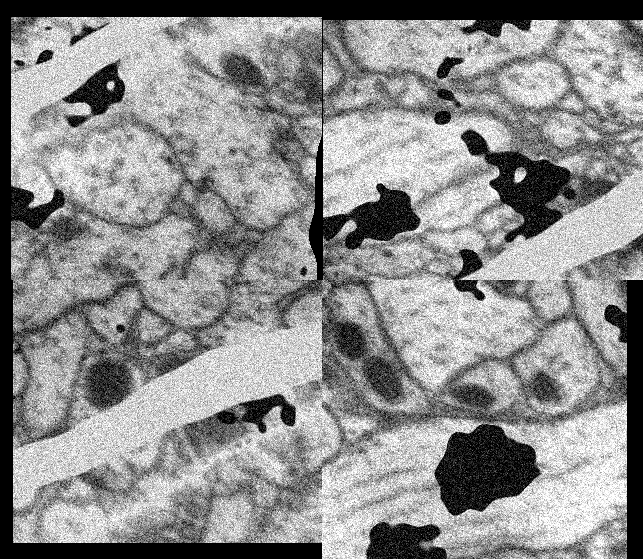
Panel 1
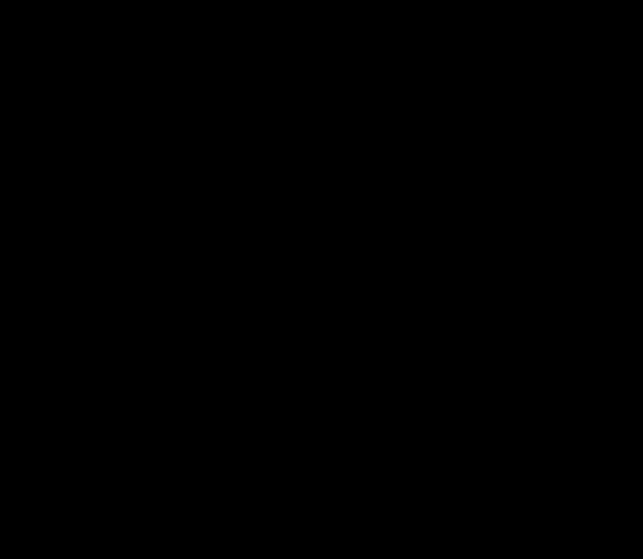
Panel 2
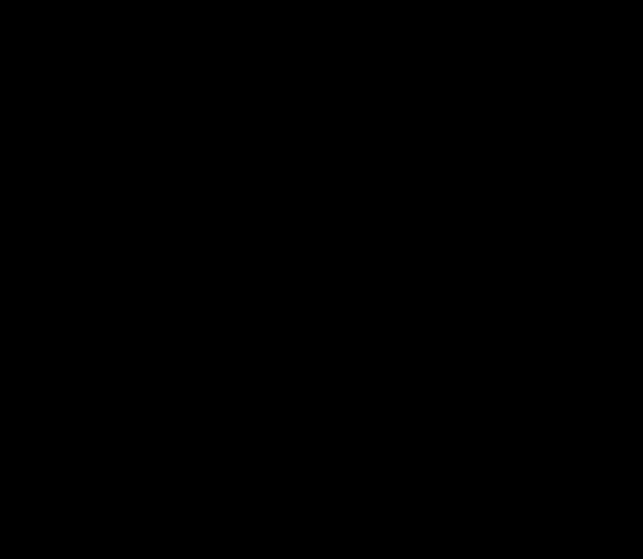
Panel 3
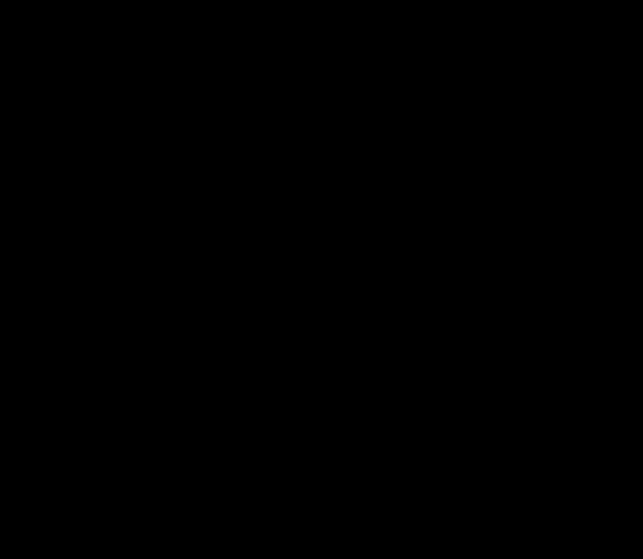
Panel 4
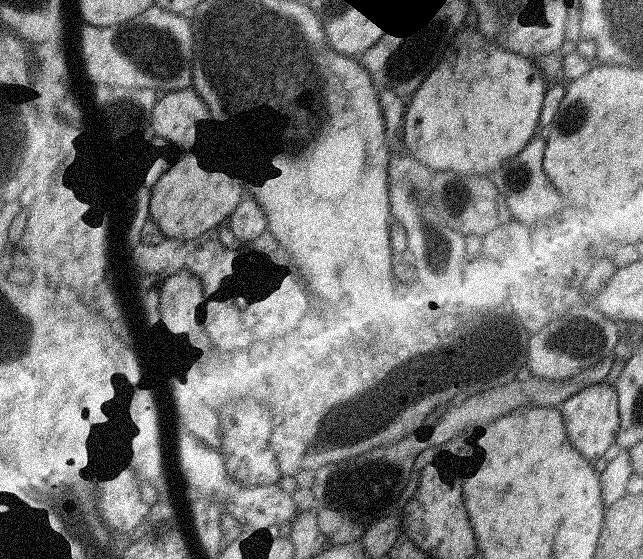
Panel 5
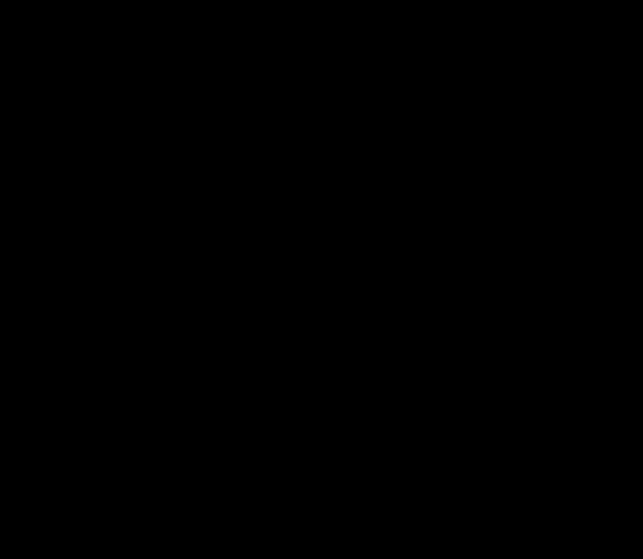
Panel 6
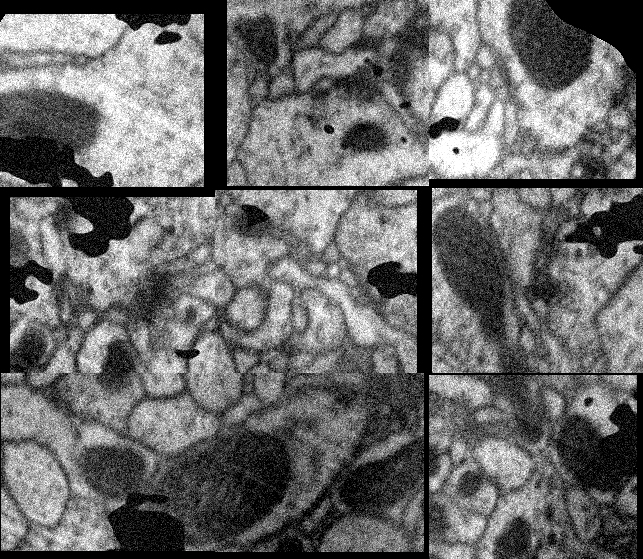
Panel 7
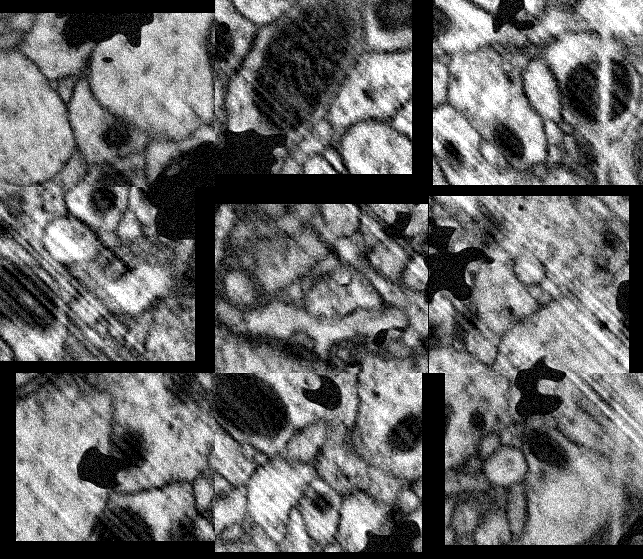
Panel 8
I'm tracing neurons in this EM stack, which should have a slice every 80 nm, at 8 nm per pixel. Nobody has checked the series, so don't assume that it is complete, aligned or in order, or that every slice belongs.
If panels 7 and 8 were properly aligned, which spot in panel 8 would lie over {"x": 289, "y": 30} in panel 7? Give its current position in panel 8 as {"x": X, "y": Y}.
{"x": 541, "y": 483}

